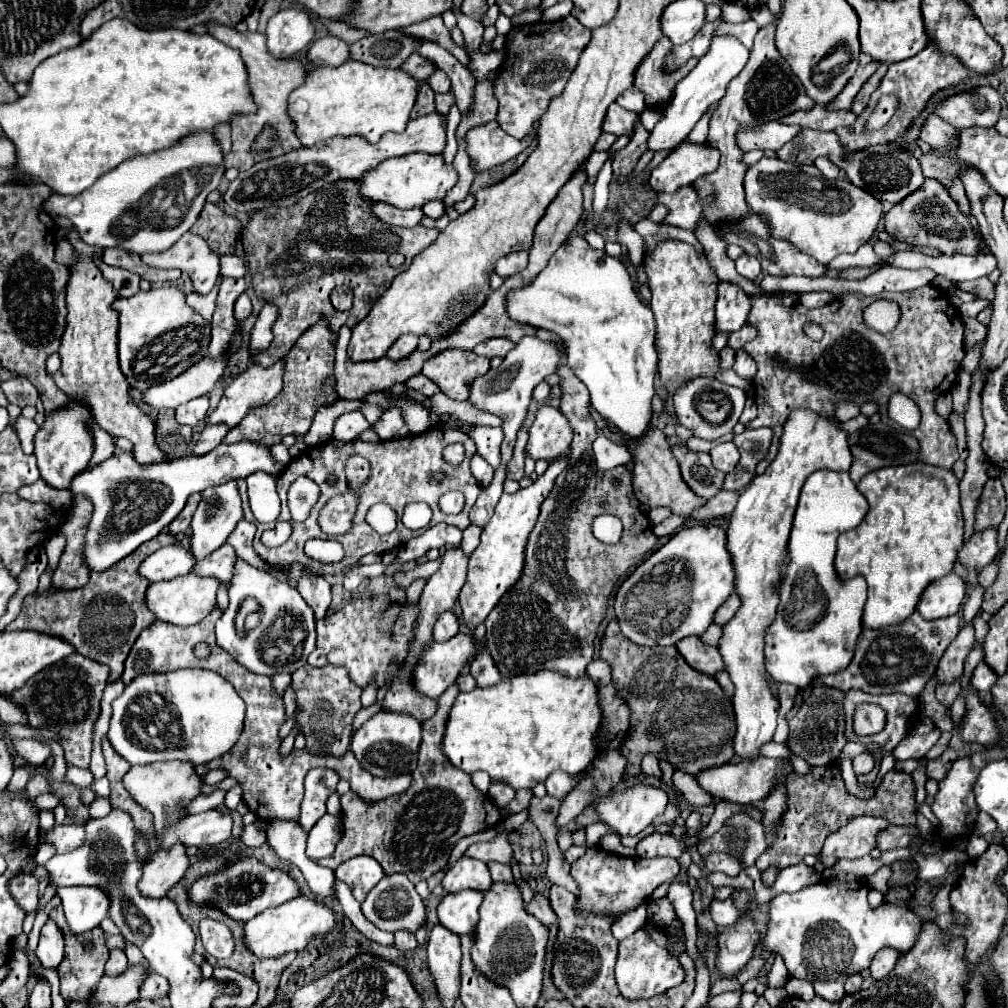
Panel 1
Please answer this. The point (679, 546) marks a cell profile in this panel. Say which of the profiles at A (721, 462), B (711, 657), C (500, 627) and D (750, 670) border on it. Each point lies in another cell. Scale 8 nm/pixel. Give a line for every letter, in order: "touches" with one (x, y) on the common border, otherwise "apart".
A: apart
B: touches (687, 637)
C: touches (641, 563)
D: touches (731, 561)

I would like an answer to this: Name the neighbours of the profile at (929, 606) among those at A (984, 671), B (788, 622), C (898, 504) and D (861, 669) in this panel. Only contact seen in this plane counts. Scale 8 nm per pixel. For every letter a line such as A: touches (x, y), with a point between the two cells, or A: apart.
A: apart
B: apart
C: touches (928, 585)
D: touches (934, 618)

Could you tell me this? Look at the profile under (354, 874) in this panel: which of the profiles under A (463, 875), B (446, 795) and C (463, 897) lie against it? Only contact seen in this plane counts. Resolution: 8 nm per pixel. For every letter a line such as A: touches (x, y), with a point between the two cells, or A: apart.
A: apart
B: touches (366, 855)
C: apart

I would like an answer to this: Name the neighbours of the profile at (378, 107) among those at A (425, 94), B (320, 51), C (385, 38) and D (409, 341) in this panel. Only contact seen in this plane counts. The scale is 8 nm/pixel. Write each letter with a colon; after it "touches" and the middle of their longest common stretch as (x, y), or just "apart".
A: touches (414, 100)
B: touches (331, 65)
C: touches (373, 65)
D: apart

